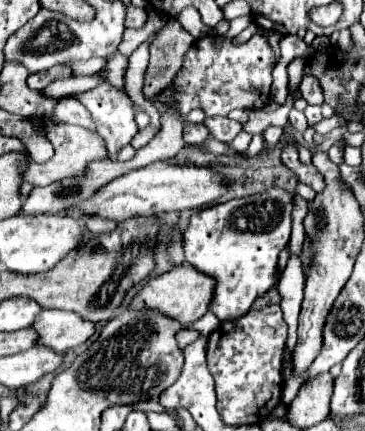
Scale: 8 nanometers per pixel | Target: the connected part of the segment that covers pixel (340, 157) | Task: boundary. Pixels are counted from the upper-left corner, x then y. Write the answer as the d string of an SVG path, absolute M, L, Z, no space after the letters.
M338 139L338 141L330 147L330 151L328 151L330 159L332 159L336 165L342 165L342 163L344 163L344 147L346 147L346 141L344 141L344 139Z

